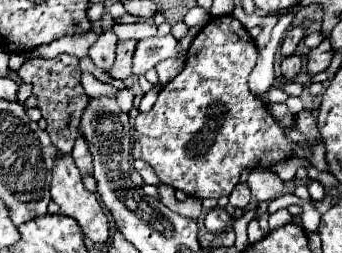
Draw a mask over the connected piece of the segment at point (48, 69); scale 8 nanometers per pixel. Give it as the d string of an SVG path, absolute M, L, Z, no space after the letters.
M65 53L57 55L53 59L31 57L23 63L23 67L17 73L25 83L33 85L33 93L37 97L37 107L41 109L43 119L47 121L47 133L49 133L53 145L65 155L71 153L83 109L87 107L87 95L79 81L81 79L79 59L73 55L65 55Z

